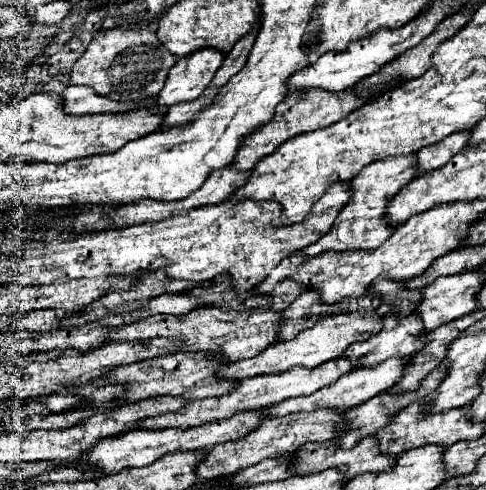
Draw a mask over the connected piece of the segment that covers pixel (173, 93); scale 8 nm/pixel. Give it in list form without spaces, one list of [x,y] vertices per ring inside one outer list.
[[[203,48],[191,56],[179,58],[167,76],[167,84],[159,92],[159,106],[173,106],[195,100],[213,80],[223,62],[223,54],[213,48]]]

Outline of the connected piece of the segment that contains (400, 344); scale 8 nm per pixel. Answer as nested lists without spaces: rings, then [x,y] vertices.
[[[397,314],[387,320],[389,322],[385,322],[379,334],[347,348],[347,358],[359,362],[361,366],[377,366],[391,356],[407,356],[423,348],[425,328],[417,314],[411,314],[409,320],[399,318]]]

